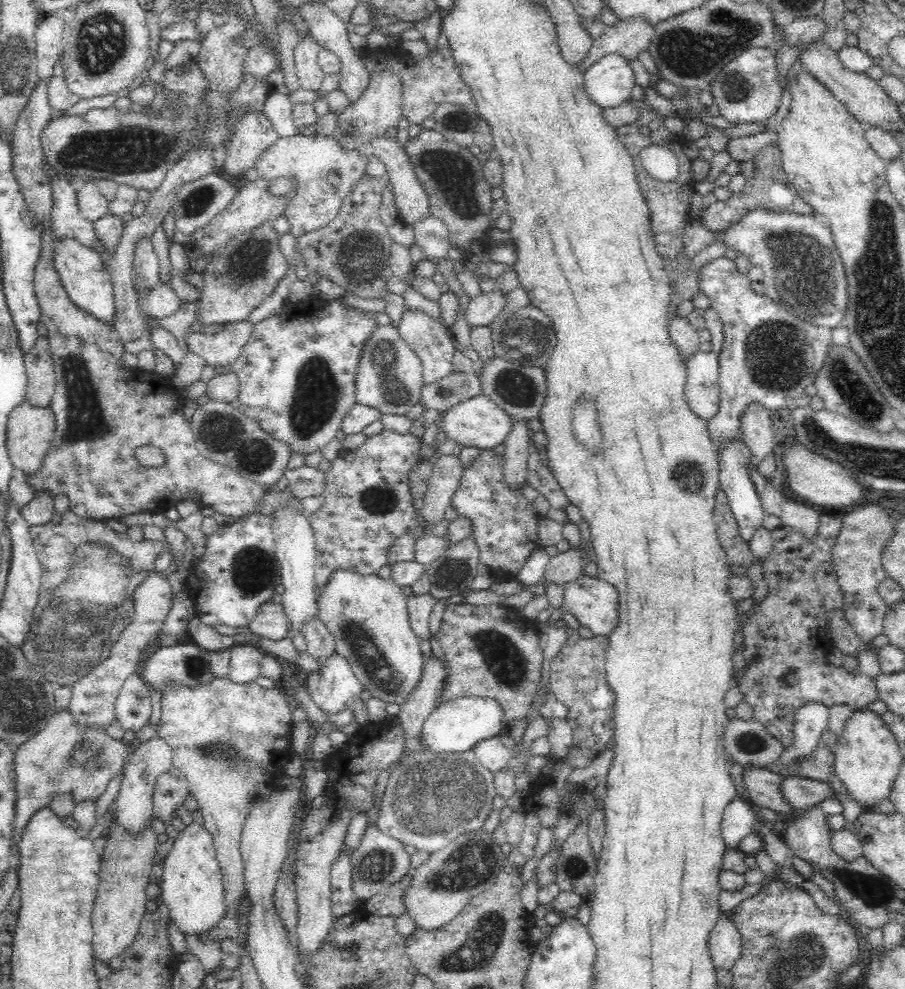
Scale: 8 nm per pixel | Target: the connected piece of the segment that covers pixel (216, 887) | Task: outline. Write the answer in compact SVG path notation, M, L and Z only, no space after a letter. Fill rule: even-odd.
M192 820L180 833L174 833L169 839L169 853L163 862L163 875L161 876L160 899L169 908L169 916L184 935L198 935L207 932L218 924L224 916L224 887L220 865L217 859L217 850L214 846L212 833L202 824Z

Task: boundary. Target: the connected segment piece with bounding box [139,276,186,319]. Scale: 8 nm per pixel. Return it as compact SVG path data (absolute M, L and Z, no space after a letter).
M158 276L158 284L147 294L139 298L139 308L144 315L150 315L156 319L164 319L178 310L186 303L174 292L170 284L161 282Z

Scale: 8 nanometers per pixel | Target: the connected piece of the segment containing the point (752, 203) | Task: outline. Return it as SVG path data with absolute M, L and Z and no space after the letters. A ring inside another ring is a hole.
M779 145L765 146L762 150L752 156L752 160L741 160L740 168L744 177L747 177L747 186L742 191L736 191L735 194L728 198L728 211L721 213L724 224L729 217L732 222L738 221L746 212L753 209L772 209L772 211L788 211L792 213L814 214L813 209L802 199L793 185L789 182L785 175L782 151Z

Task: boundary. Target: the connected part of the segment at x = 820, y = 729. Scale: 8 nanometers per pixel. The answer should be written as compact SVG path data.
M811 701L800 707L793 716L793 738L791 747L782 751L781 757L766 767L770 771L782 772L798 756L809 757L822 742L824 730L828 728L829 707L819 701Z

